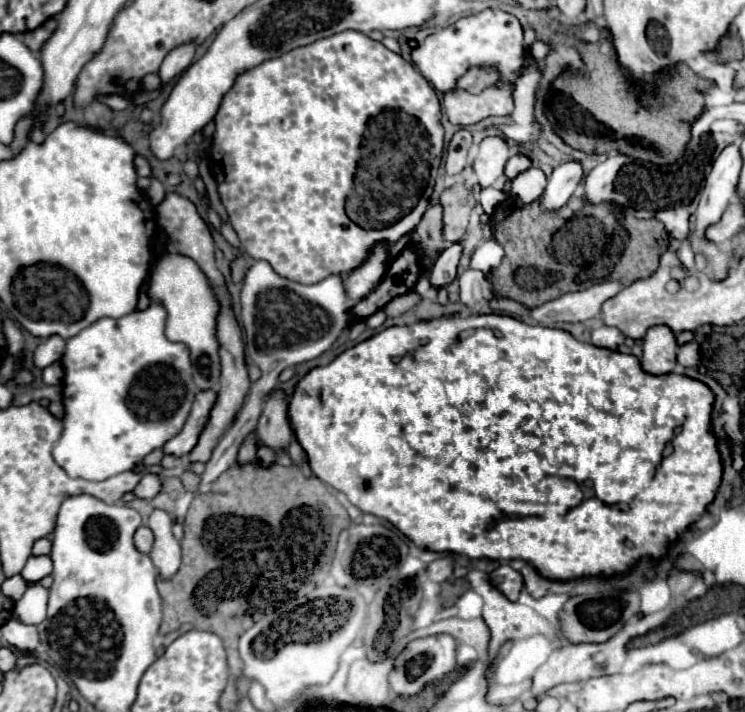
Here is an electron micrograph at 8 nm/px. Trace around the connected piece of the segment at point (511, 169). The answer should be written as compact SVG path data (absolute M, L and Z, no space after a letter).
M515 154L509 158L507 162L507 168L505 168L505 176L509 180L513 180L519 172L525 172L527 168L531 168L531 160L525 156L525 154Z

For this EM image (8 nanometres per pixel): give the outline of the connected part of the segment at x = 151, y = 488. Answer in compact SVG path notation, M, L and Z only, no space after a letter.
M143 474L141 482L137 484L137 488L133 490L133 494L137 494L137 498L153 498L157 492L161 490L161 482L155 474Z

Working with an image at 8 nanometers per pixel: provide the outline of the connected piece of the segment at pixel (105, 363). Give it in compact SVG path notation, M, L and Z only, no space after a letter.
M151 302L149 308L145 310L135 310L123 318L101 318L95 324L83 328L77 336L67 340L65 354L61 358L61 364L65 368L65 378L63 378L63 406L65 406L65 418L63 418L63 434L53 446L53 458L55 462L71 476L71 478L85 478L85 480L105 480L111 478L119 472L133 470L143 462L143 458L155 450L161 448L169 438L173 438L185 424L189 408L193 404L193 398L197 394L197 388L191 378L191 360L189 360L189 348L181 342L171 342L165 336L165 320L167 320L167 310L161 302Z

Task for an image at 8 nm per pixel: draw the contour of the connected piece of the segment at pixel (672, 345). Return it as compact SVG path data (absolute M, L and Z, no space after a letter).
M667 326L649 328L643 338L643 356L641 366L649 374L671 374L677 366L677 342L675 334Z

